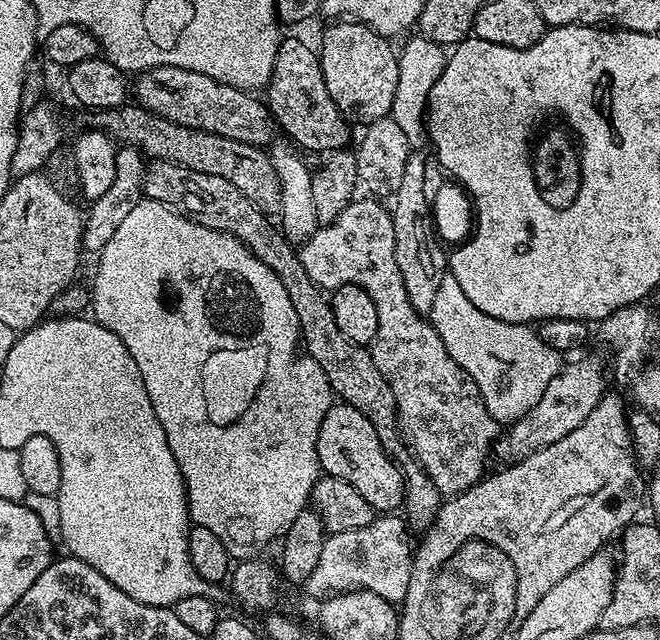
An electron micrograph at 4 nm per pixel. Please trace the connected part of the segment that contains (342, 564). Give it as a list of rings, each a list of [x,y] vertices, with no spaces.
[[[380,514],[372,519],[370,526],[362,526],[358,530],[331,533],[322,546],[318,566],[314,566],[310,578],[306,578],[302,586],[303,591],[308,591],[312,596],[327,598],[335,596],[337,592],[363,590],[378,594],[378,598],[383,600],[402,602],[406,598],[406,586],[410,586],[410,570],[414,555],[414,540],[412,544],[408,535],[410,535],[410,529],[403,515],[400,514]]]

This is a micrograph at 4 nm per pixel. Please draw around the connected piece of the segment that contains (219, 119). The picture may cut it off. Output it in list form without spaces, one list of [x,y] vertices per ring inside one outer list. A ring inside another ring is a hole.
[[[157,65],[145,69],[135,80],[135,103],[168,121],[256,147],[267,147],[275,137],[278,125],[267,103],[263,99],[258,100],[254,97],[257,95],[247,89],[227,86],[209,75],[172,65]]]

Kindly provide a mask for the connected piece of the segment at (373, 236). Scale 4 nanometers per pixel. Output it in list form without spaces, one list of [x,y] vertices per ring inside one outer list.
[[[353,199],[346,210],[334,218],[334,222],[320,226],[308,240],[301,243],[298,255],[306,274],[310,274],[312,281],[321,288],[339,288],[342,283],[340,272],[348,272],[347,283],[362,286],[366,294],[374,298],[374,310],[378,310],[378,334],[370,345],[370,351],[378,370],[382,370],[386,382],[394,390],[396,419],[401,433],[430,482],[438,486],[441,497],[451,498],[459,492],[470,490],[479,480],[484,479],[484,463],[498,439],[498,422],[486,410],[476,383],[446,350],[432,323],[416,312],[414,306],[410,306],[406,282],[402,282],[402,274],[394,258],[394,222],[391,211],[385,205],[383,208],[379,199],[360,199]]]

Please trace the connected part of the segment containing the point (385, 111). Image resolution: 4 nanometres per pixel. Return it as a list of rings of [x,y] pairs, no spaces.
[[[336,22],[332,29],[324,36],[324,41],[318,44],[318,55],[320,65],[322,66],[322,78],[326,78],[326,90],[330,90],[330,98],[334,98],[334,102],[338,106],[338,110],[349,121],[357,120],[360,126],[373,124],[375,120],[381,120],[383,116],[389,115],[392,111],[392,103],[394,102],[394,90],[398,90],[398,62],[400,61],[397,49],[392,49],[393,41],[386,36],[379,36],[372,28],[367,28],[365,24],[357,24],[355,22]]]

